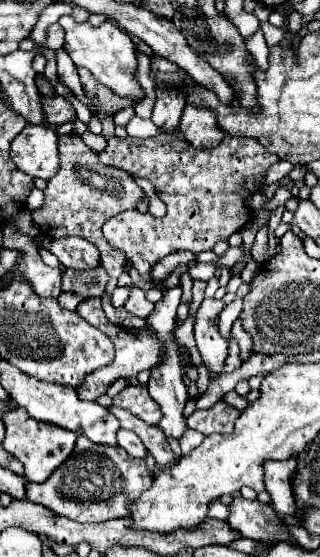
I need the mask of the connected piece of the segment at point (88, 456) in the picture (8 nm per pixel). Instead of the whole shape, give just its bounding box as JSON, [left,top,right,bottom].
[26,436,154,522]

